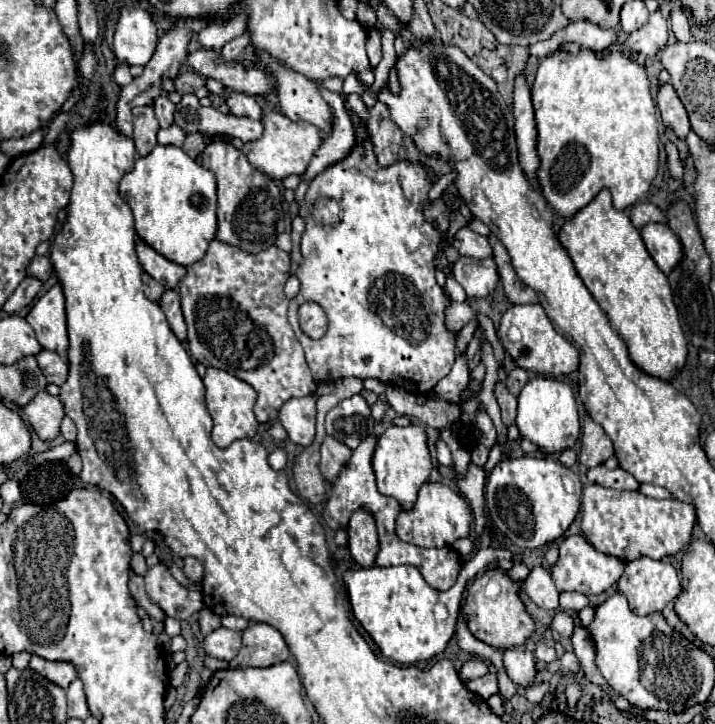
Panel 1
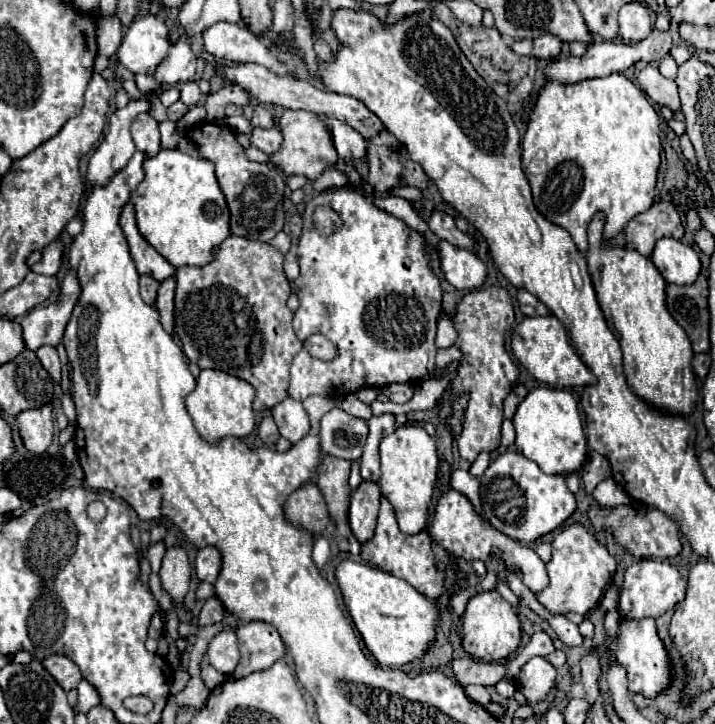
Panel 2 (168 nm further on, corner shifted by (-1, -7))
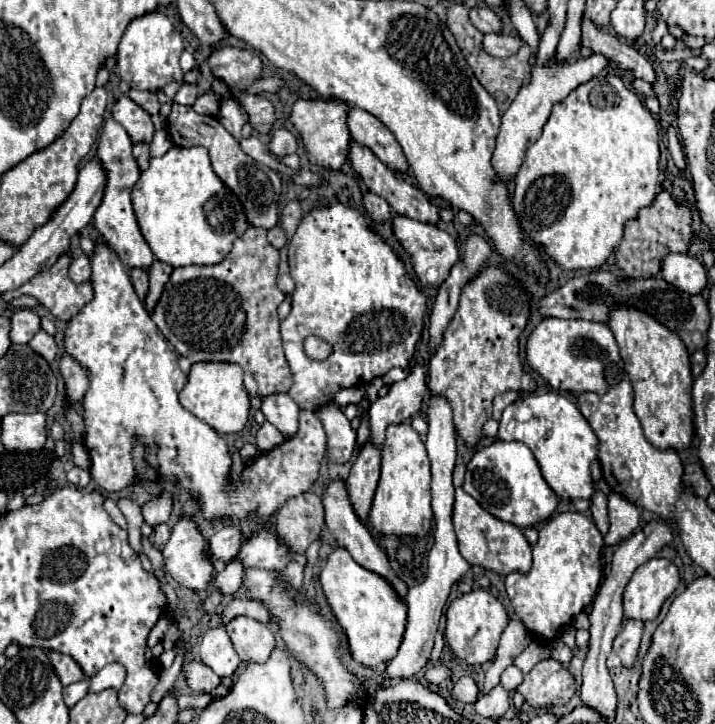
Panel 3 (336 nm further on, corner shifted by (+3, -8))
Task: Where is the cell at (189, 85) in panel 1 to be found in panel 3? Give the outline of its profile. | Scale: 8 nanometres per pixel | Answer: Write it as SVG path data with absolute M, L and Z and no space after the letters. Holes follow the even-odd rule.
M181 83L177 95L173 97L173 103L179 103L179 105L193 105L197 99L197 87L195 85L189 85L189 83Z

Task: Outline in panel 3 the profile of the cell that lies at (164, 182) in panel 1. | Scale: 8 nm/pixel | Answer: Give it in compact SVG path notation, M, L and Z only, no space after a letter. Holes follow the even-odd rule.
M171 147L163 157L153 157L149 169L143 171L141 177L137 179L131 191L131 199L139 229L145 241L149 243L153 255L171 267L215 265L223 261L233 241L249 227L241 203L213 173L205 147Z

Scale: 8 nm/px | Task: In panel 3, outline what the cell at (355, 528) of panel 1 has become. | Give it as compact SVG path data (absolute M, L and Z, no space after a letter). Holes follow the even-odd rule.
M367 443L359 451L359 455L351 467L351 473L347 477L349 499L355 509L355 515L361 521L367 521L367 517L369 517L377 481L379 481L379 469L381 469L381 451L379 451L379 447Z

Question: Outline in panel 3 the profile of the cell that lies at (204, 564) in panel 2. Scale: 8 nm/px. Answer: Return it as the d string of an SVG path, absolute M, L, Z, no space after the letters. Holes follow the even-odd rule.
M225 525L221 531L217 531L211 539L209 539L209 551L215 559L227 563L231 559L237 557L239 547L243 541L243 533L239 527L235 525Z

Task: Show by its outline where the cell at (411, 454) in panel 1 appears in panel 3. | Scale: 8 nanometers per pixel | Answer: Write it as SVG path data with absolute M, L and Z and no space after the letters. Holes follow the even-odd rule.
M409 423L387 427L385 443L381 447L381 479L375 491L369 523L377 533L393 533L399 537L423 537L431 529L431 473L429 457L419 433Z

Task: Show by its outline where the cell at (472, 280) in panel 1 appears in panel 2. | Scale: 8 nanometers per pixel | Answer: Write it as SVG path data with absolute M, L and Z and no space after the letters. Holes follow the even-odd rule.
M439 240L437 252L443 276L451 286L459 290L475 290L483 286L487 270L485 264L473 252L457 248L447 240Z

